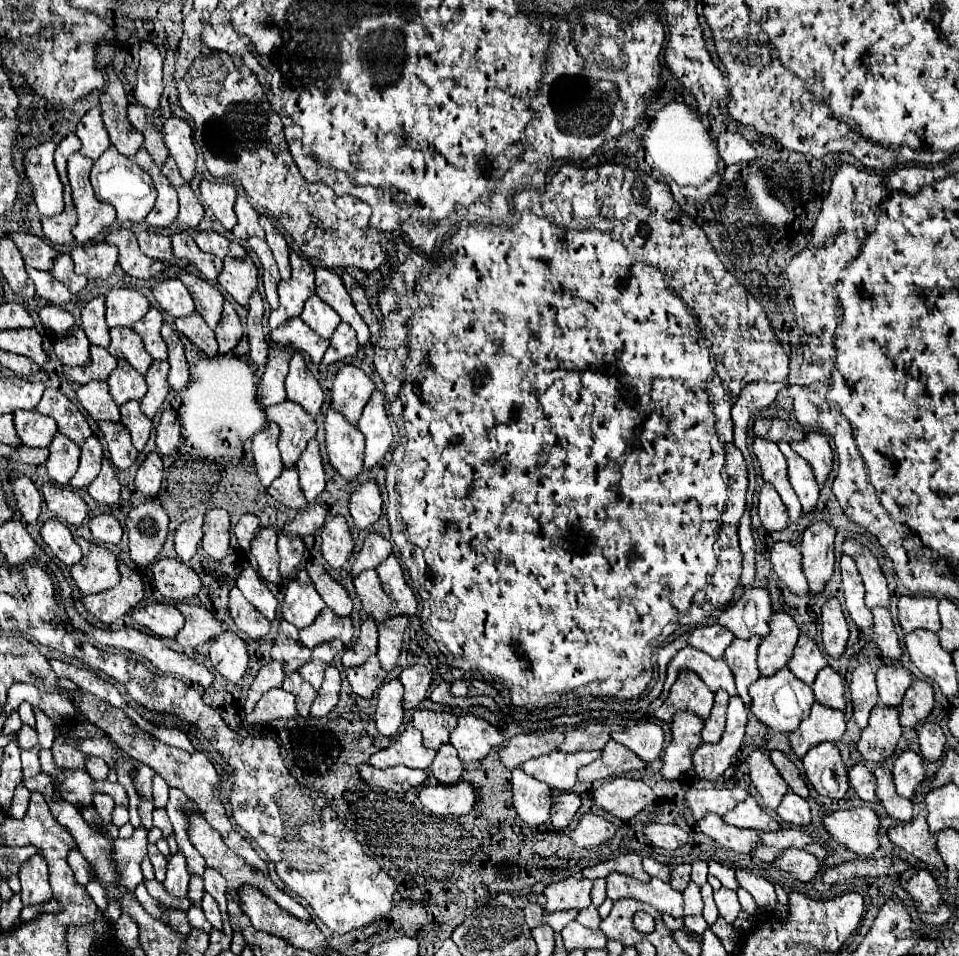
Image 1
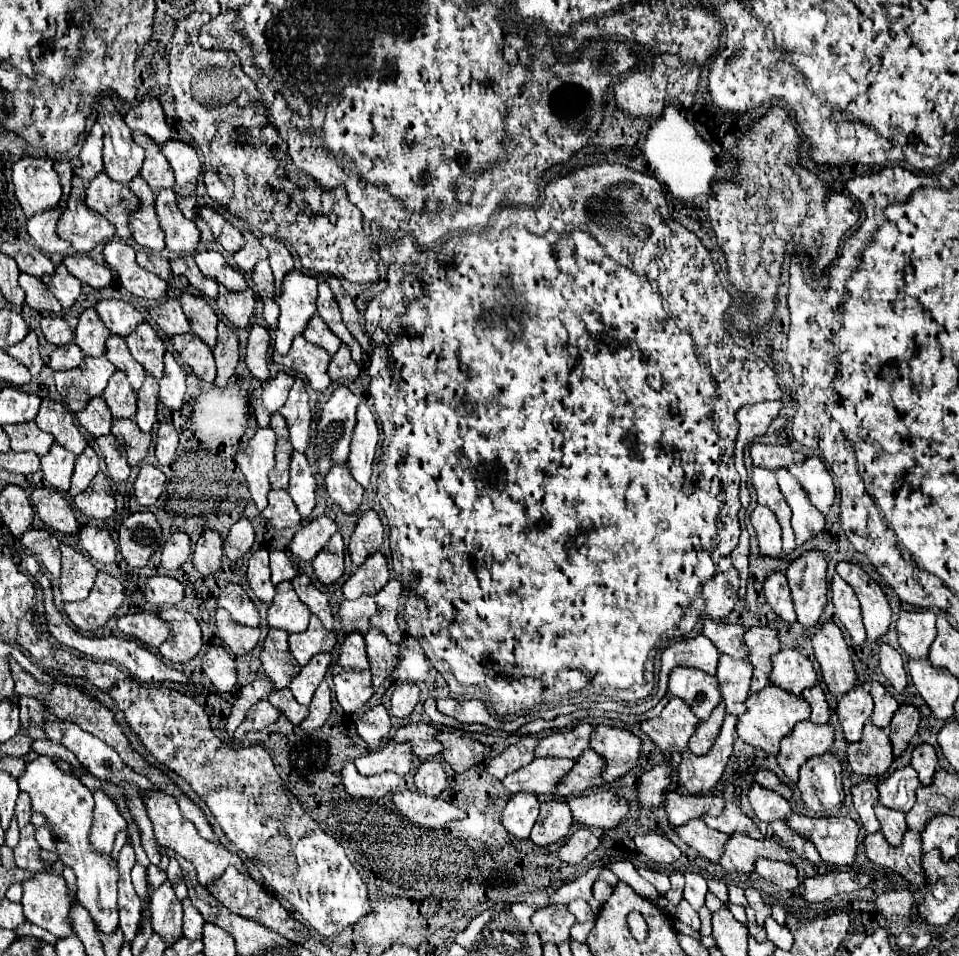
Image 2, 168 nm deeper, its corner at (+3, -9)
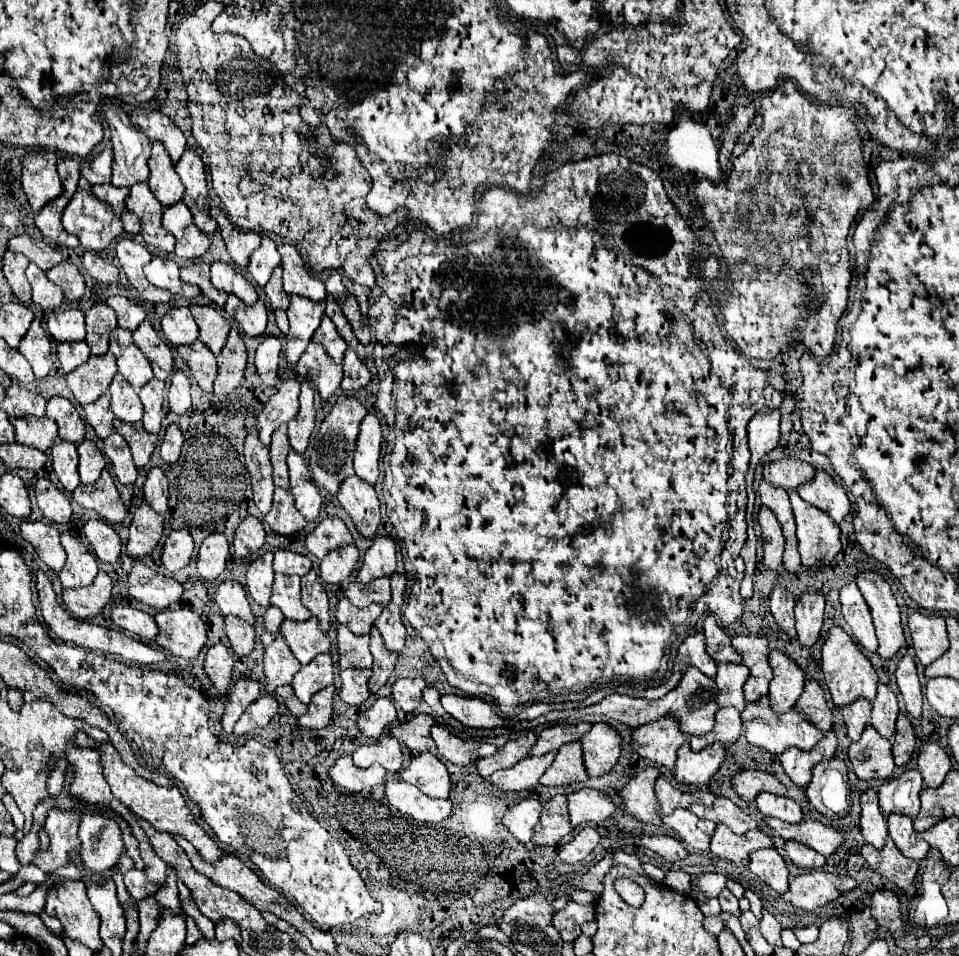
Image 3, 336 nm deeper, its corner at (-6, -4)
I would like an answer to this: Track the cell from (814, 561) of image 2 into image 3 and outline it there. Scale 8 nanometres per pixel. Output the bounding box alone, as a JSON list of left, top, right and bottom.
[795,592,825,646]

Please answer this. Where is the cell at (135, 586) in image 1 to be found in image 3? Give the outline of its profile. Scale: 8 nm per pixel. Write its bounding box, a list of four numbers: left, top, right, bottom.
[63,572,111,620]

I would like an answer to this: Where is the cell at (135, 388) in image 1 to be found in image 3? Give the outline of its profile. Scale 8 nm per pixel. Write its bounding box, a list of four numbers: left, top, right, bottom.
[109,374,143,422]

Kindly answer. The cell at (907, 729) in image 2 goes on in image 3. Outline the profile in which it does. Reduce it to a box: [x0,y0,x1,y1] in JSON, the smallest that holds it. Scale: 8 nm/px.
[893,716,915,766]

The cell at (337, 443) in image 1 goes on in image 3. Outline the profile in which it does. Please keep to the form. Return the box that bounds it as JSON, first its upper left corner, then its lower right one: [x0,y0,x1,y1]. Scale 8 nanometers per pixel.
[337,476,381,538]

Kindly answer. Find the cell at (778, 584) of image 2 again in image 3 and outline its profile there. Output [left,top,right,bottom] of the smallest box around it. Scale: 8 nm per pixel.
[771,586,795,640]

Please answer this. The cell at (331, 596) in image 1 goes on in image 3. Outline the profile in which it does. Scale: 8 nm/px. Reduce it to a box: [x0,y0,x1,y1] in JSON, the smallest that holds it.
[301,570,331,632]

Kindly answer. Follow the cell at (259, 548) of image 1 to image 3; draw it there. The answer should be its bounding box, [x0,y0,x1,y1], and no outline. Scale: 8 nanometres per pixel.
[245,552,273,608]

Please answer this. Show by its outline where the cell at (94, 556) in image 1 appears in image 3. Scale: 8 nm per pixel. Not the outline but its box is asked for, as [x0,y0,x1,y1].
[59,532,99,588]

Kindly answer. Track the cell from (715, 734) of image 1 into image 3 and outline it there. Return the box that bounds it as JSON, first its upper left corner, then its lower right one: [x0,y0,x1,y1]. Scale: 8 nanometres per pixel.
[691,708,741,750]

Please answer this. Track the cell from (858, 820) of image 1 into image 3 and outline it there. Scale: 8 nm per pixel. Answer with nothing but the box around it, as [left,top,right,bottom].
[763,818,843,858]

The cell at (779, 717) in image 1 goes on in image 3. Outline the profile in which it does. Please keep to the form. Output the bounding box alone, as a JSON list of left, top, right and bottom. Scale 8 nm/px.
[741,696,823,756]

